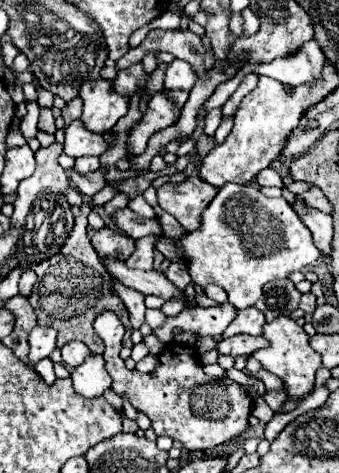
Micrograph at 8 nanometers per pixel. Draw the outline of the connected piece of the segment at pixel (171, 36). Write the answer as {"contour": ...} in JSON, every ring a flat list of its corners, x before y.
{"contour":[[154,29,146,35,146,39,142,41,140,47,130,49,118,63,118,69,126,69,132,63,142,61,144,53,148,51,166,51,172,53,178,59,184,59,188,63,192,63,194,71,198,77,206,75,206,69,202,67,204,61,204,47,202,47,202,39,198,35,194,35,190,29]]}

